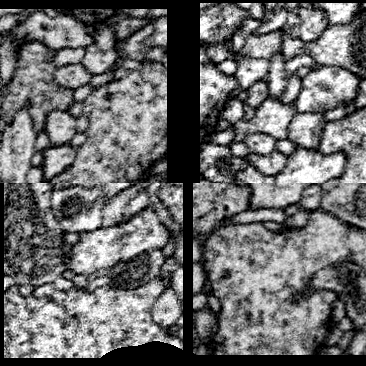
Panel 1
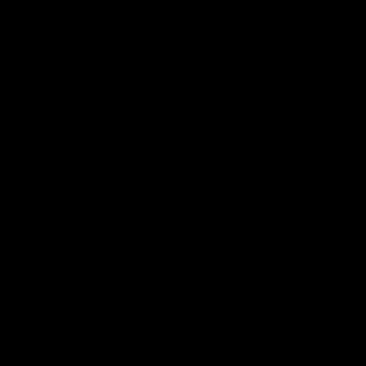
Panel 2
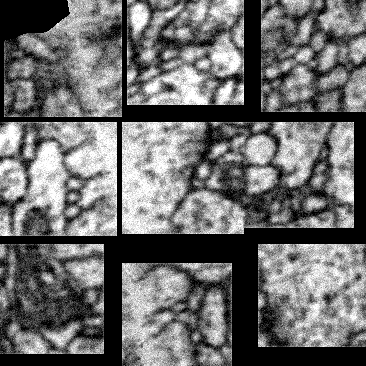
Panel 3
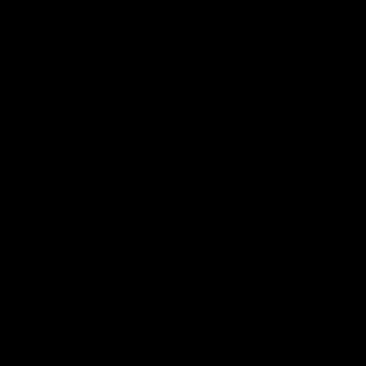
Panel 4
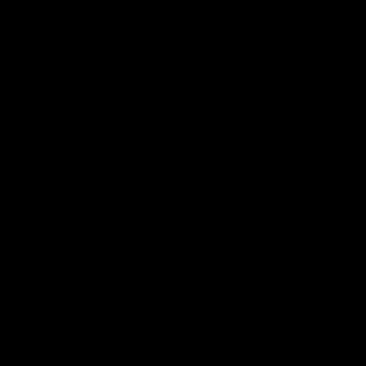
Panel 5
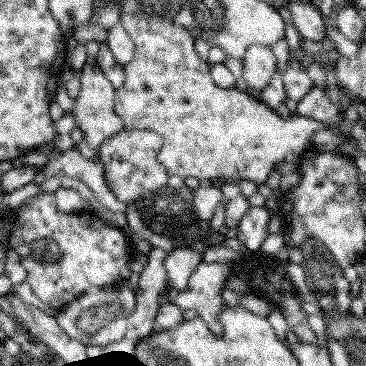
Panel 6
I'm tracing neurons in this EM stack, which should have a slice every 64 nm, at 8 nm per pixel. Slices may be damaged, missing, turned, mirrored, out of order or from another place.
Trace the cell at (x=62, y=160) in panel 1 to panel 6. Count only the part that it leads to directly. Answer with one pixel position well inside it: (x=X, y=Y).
(x=219, y=73)

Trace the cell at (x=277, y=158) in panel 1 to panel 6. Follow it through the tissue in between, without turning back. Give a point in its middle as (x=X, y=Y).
(x=182, y=263)

